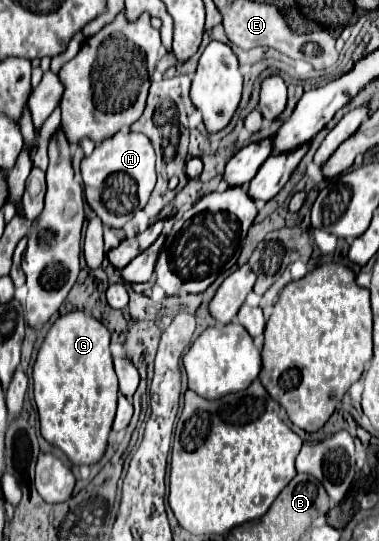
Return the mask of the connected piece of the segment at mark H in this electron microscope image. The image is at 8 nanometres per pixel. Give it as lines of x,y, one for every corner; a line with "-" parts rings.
119,131
95,147
95,151
83,159
81,177
85,199
97,217
113,227
121,229
137,209
143,209
155,187
155,151
151,141
143,133

